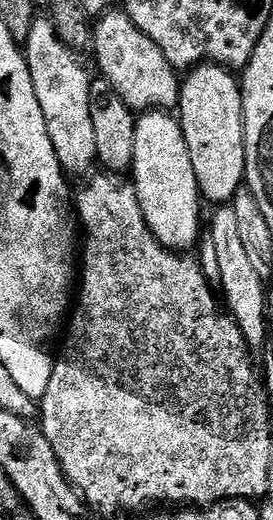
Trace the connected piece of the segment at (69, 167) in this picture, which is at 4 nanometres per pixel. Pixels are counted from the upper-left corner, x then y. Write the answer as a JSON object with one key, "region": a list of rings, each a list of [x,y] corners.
{"region":[[[37,18],[33,22],[33,30],[29,30],[29,38],[25,41],[25,55],[33,78],[33,90],[37,90],[37,103],[41,106],[41,114],[45,114],[45,126],[63,171],[72,177],[86,177],[99,158],[93,117],[89,115],[92,73],[87,73],[86,66],[79,61],[82,60],[80,53],[61,42],[55,24],[49,18]]]}

